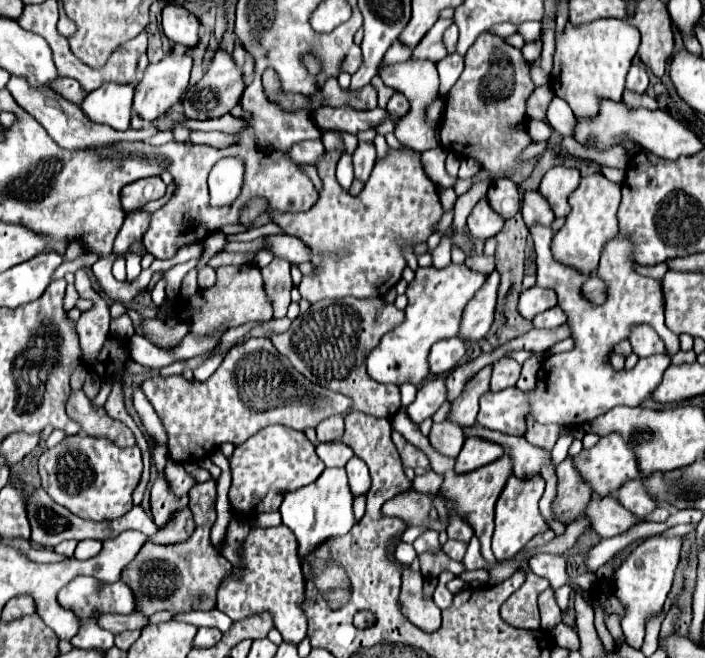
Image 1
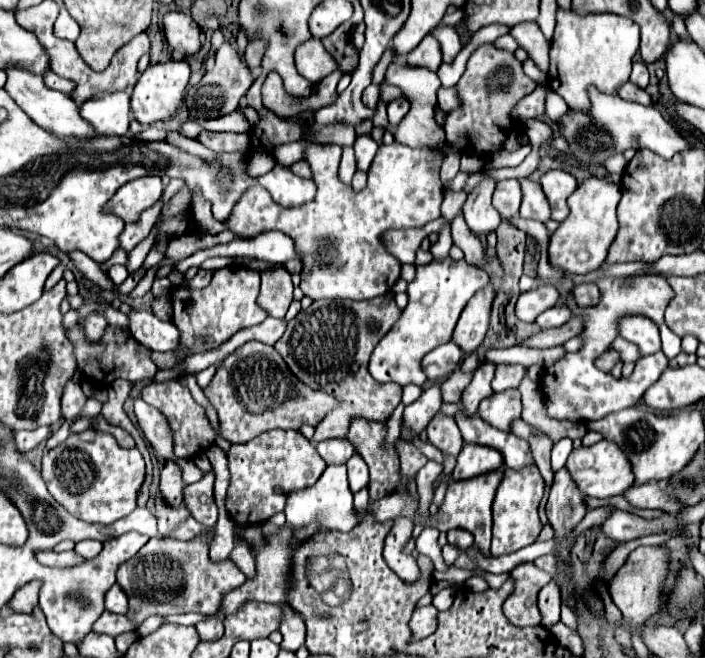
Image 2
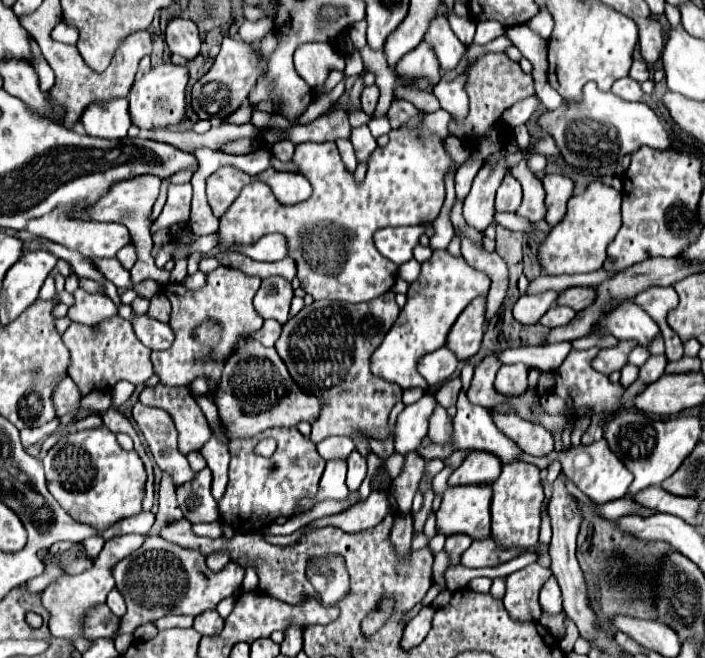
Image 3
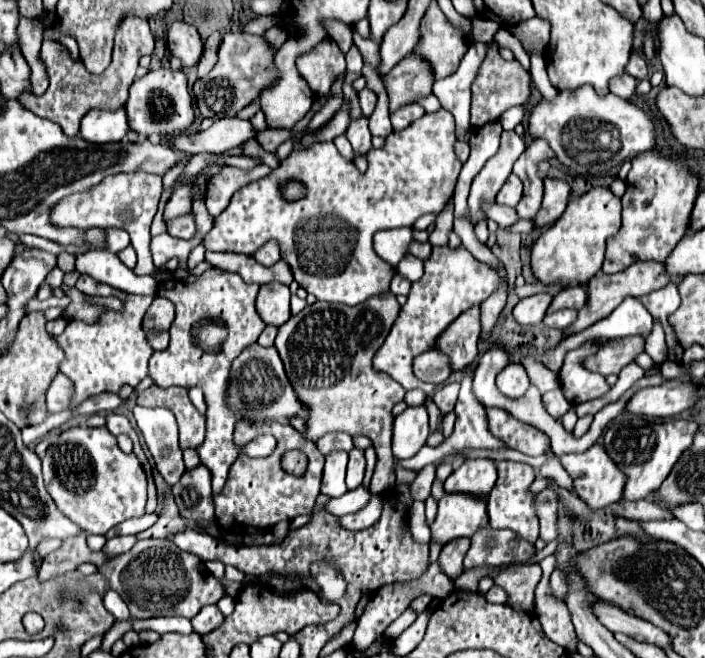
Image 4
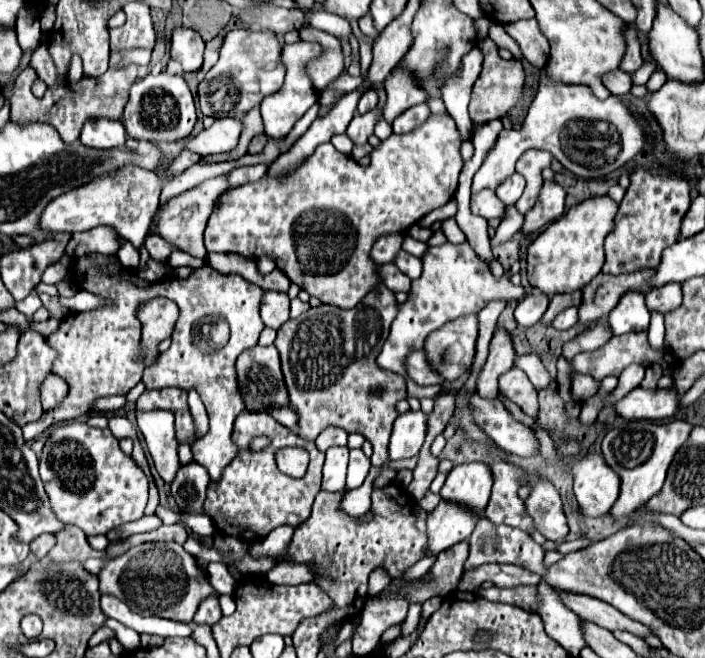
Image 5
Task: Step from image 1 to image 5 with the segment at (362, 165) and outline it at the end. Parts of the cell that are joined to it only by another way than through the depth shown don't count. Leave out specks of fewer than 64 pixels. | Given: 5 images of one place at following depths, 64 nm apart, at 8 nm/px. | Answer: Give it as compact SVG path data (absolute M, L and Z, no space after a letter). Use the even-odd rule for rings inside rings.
M374 108L366 114L356 114L346 130L346 134L354 140L354 144L366 144L368 136L372 136L374 132L374 126L380 118L380 108Z

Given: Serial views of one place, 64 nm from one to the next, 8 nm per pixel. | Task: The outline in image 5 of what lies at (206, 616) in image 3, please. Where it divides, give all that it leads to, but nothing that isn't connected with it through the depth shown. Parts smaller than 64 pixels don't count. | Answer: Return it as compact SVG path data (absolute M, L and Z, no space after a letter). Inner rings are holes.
M208 596L208 598L200 604L200 608L198 608L196 616L194 616L194 622L200 620L200 622L212 626L212 624L214 624L216 620L220 620L220 618L222 618L222 612L220 612L220 604L218 604L218 596Z

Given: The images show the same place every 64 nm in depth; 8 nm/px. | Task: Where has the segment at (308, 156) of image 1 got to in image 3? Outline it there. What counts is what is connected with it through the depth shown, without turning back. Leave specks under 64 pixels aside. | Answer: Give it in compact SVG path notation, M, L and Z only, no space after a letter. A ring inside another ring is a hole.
M282 140L282 142L276 142L274 148L272 148L272 154L282 160L282 162L290 162L292 160L292 154L294 154L294 144L290 140Z

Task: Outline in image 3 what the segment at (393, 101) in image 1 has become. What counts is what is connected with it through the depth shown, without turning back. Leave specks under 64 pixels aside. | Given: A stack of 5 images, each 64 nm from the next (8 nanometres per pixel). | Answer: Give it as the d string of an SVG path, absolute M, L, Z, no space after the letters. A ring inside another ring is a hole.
M394 100L390 110L388 110L388 120L392 124L392 128L400 128L402 124L406 124L412 116L418 114L418 108L412 106L406 100Z

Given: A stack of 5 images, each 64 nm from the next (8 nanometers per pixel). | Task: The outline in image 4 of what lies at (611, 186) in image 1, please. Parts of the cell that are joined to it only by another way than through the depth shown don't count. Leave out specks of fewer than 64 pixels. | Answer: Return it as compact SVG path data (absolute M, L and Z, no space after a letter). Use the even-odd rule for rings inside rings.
M592 188L590 192L574 198L566 212L534 242L530 252L532 274L542 284L586 284L604 262L606 238L620 230L620 198L608 188Z

